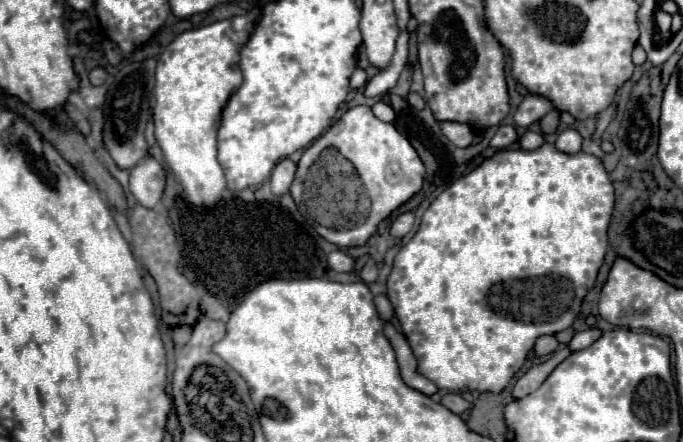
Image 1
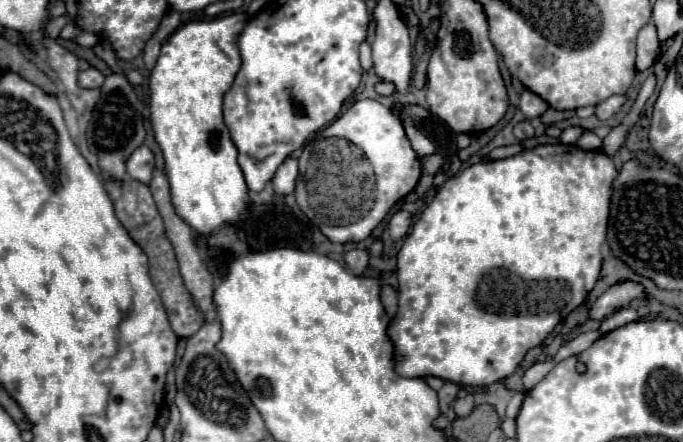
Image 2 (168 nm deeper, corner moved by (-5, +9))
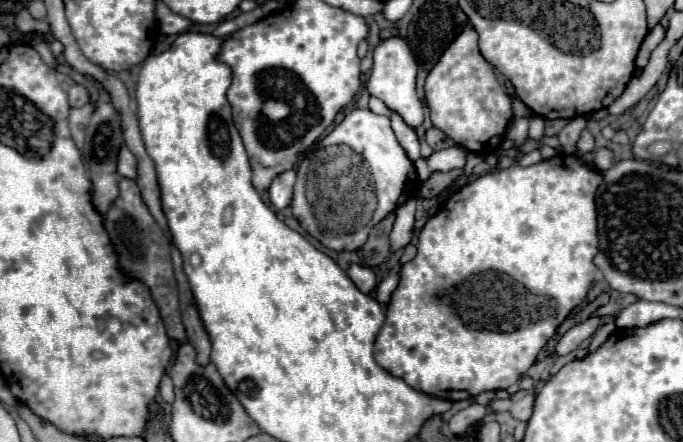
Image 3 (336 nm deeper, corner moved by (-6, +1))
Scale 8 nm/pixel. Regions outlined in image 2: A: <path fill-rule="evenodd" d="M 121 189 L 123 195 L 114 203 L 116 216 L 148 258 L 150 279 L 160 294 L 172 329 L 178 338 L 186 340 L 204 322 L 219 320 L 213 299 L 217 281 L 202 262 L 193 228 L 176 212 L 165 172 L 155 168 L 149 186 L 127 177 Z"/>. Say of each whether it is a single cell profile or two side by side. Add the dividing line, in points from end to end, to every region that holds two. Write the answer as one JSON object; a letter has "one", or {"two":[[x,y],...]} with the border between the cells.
{"A":{"two":[[149,186],[184,285],[206,321]]}}

